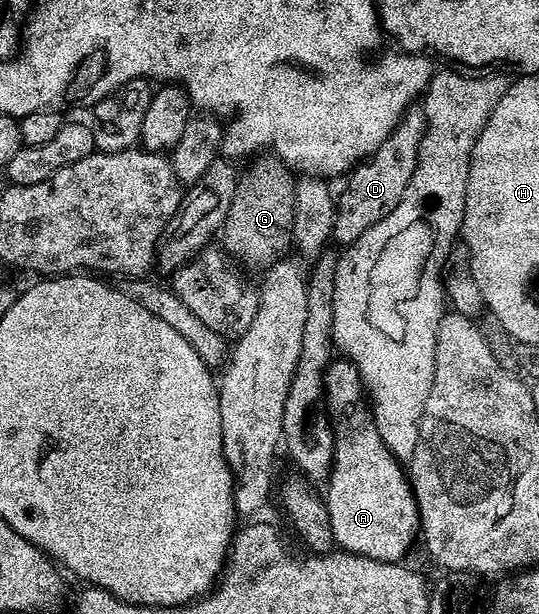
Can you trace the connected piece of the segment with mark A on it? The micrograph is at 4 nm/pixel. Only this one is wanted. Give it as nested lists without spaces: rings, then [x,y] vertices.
[[[334,359],[327,366],[324,405],[334,431],[334,464],[324,485],[324,500],[328,515],[331,516],[335,546],[339,550],[368,559],[401,562],[402,556],[413,547],[414,537],[416,541],[420,533],[418,504],[403,462],[396,460],[384,439],[380,439],[380,431],[376,427],[374,414],[364,392],[362,377],[351,361]]]

